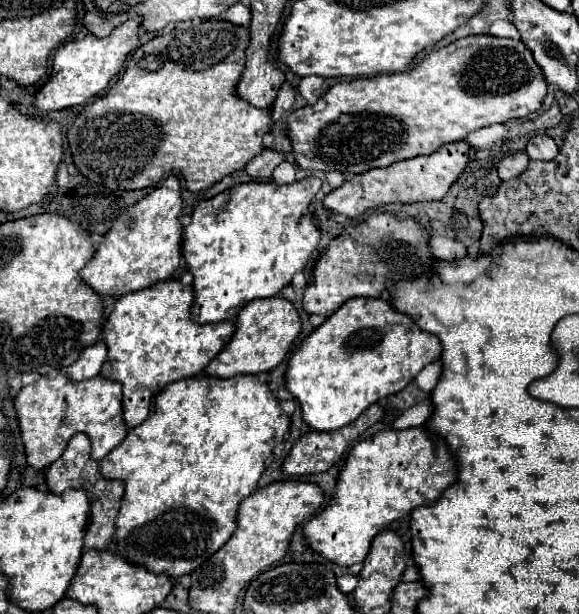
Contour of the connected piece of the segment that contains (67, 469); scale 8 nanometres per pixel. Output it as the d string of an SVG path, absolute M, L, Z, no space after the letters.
M82 432L74 434L64 450L64 454L46 470L46 482L48 488L56 494L64 492L66 488L80 488L86 490L92 506L92 522L88 524L86 536L84 536L84 548L96 548L96 550L106 550L108 544L112 542L116 534L116 516L120 510L120 502L124 496L124 482L122 480L108 480L100 472L100 462L92 460L90 456L90 438Z

